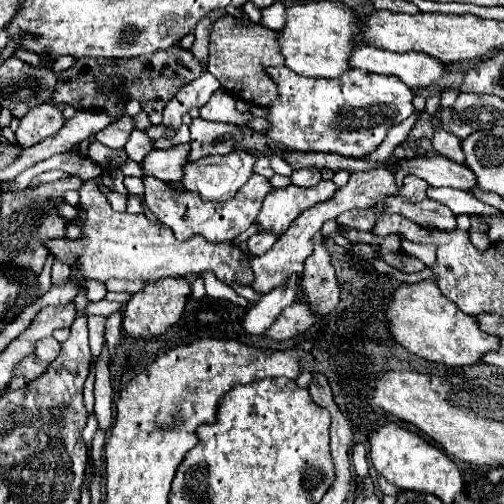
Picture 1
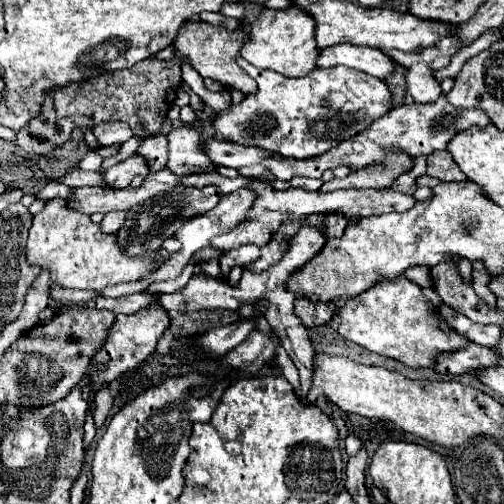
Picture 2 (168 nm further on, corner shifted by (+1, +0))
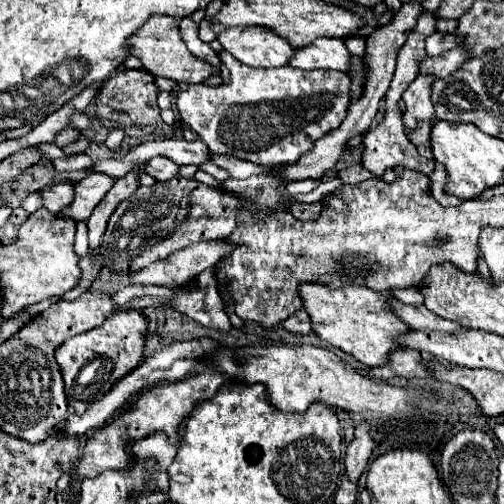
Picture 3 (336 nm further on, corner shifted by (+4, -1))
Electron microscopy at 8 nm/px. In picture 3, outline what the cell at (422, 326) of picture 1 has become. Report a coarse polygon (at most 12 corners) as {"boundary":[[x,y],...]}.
{"boundary":[[303,284],[313,330],[385,366],[409,326],[393,292]]}

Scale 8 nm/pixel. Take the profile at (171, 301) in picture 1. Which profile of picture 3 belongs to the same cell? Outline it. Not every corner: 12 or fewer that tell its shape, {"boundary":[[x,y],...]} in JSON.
{"boundary":[[117,310],[63,342],[69,406],[91,402],[143,360],[149,318]]}

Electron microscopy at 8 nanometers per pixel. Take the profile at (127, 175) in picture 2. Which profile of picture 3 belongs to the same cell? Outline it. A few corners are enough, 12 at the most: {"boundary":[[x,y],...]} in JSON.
{"boundary":[[95,172],[77,184],[77,196],[63,216],[87,220],[115,184],[111,174]]}

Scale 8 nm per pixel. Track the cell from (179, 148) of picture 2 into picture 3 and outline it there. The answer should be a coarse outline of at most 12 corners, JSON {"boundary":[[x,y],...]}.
{"boundary":[[151,158],[145,172],[165,182],[179,172],[171,158]]}

